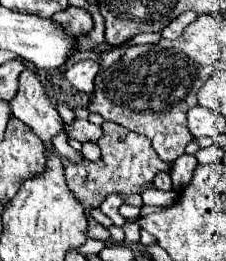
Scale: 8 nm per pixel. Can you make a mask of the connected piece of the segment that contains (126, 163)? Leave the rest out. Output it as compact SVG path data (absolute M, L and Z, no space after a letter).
M105 122L103 124L103 136L99 140L101 146L101 158L97 162L91 160L79 160L79 162L72 162L64 156L55 154L60 158L64 165L64 176L69 190L77 196L79 202L83 202L85 206L85 216L89 220L89 228L87 228L87 238L93 240L107 240L109 232L105 226L101 226L93 216L91 210L99 208L101 202L111 196L111 194L121 194L123 196L123 204L131 204L131 206L142 207L143 200L141 197L141 186L153 182L153 176L157 172L171 172L173 164L163 162L157 152L153 150L151 142L141 136L135 134L123 126L117 126L113 122Z

